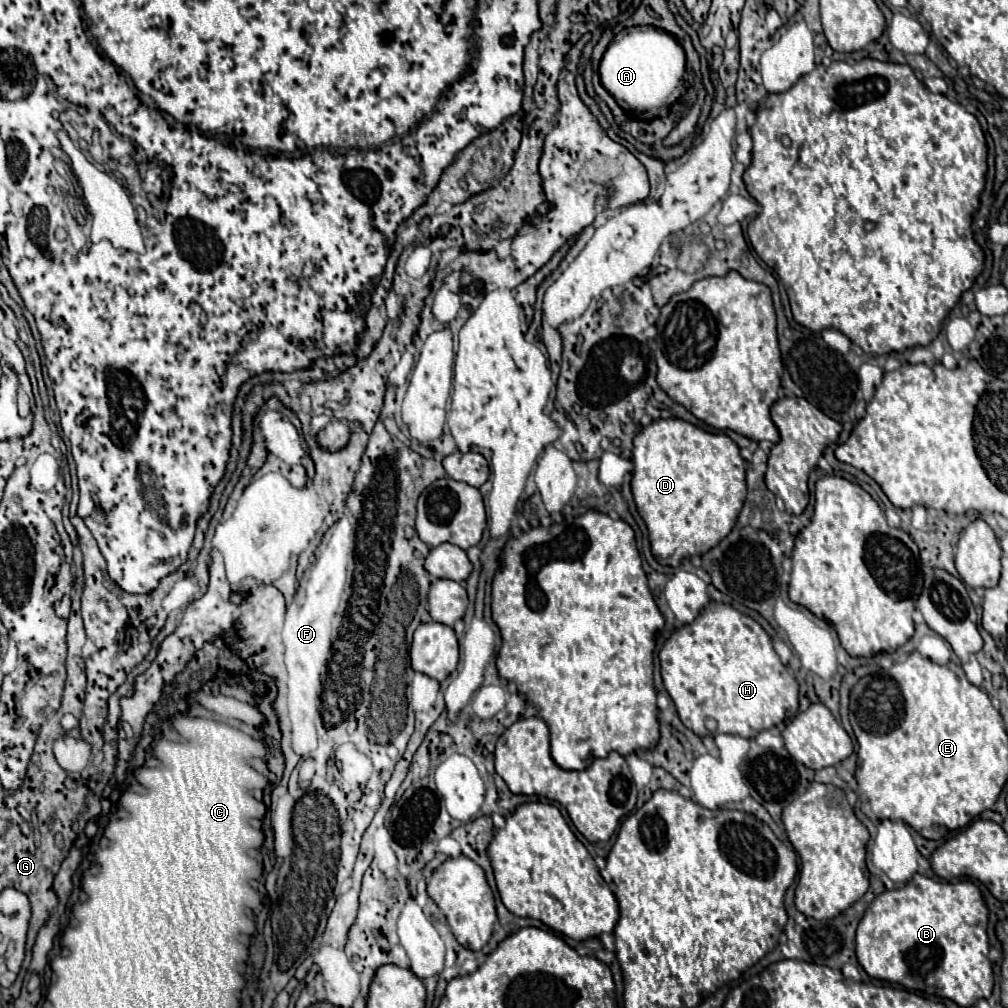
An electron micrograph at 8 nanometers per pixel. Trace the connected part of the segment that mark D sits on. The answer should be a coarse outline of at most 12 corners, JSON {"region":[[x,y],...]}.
{"region":[[642,428],[632,496],[654,558],[714,548],[746,498],[740,448]]}

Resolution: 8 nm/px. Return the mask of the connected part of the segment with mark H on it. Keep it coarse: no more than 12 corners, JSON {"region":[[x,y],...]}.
{"region":[[710,602],[660,648],[680,720],[754,738],[798,714],[772,638]]}

